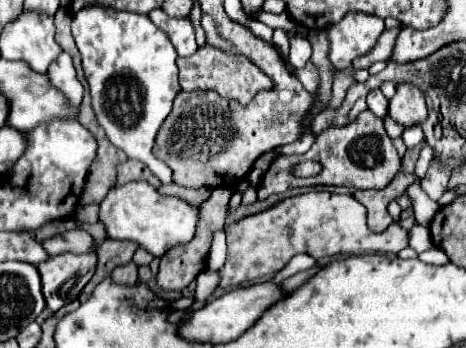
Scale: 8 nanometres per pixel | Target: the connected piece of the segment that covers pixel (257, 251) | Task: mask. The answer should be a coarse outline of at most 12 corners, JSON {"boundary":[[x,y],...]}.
{"boundary":[[306,192],[228,230],[220,288],[320,258],[408,246],[350,194]]}

